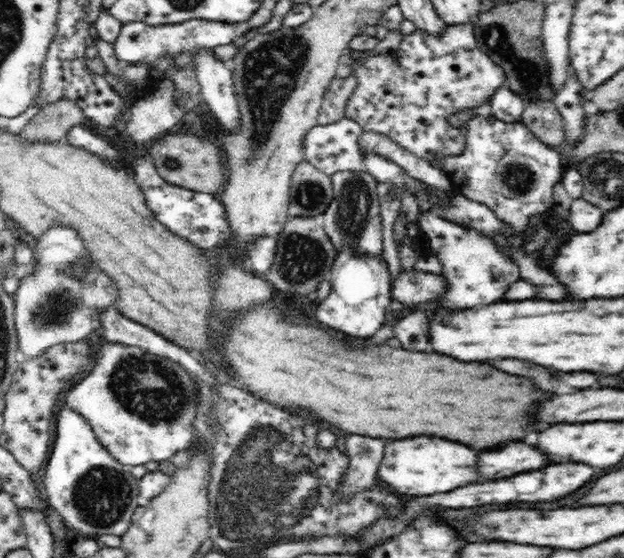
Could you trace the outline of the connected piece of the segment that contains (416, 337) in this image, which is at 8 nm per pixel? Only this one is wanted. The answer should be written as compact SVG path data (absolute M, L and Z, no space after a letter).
M386 309L384 325L388 325L391 336L397 339L397 345L407 351L431 353L431 347L425 337L427 324L430 322L428 312L412 312L406 317L397 317L396 310Z

